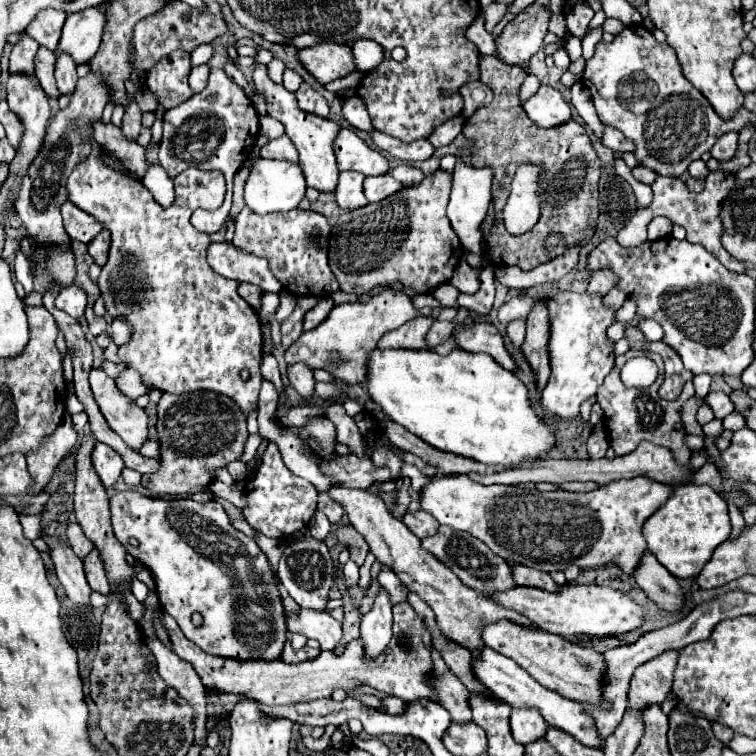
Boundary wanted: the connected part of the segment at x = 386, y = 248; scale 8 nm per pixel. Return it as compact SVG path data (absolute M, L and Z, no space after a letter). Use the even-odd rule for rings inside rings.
M439 168L419 186L341 214L329 240L329 266L341 290L359 296L379 284L399 282L405 290L431 294L439 284L449 282L463 254L445 214L449 192L451 174Z

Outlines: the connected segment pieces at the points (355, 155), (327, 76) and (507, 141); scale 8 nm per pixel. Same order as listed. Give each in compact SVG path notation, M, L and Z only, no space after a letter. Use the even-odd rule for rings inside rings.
M349 128L339 130L333 148L335 148L339 170L355 170L365 176L379 176L389 170L387 158L381 152L369 148L363 142L363 138L359 138Z
M321 42L317 46L299 50L299 60L321 84L333 82L355 72L353 50L347 44Z
M481 56L479 58L479 74L481 82L485 82L493 92L495 100L489 106L481 106L463 126L463 134L475 142L471 150L471 164L473 166L489 166L493 168L493 206L497 224L491 234L485 238L485 252L493 256L495 266L519 266L521 270L531 270L539 264L545 264L565 252L571 246L585 246L591 236L595 234L597 226L597 204L599 204L599 174L601 164L591 146L591 140L585 128L575 122L573 118L553 126L541 128L537 126L523 110L519 100L519 86L517 86L517 68L521 66L507 66L501 64L495 56ZM521 164L535 164L543 170L543 206L539 222L525 234L513 236L503 226L503 208L511 180ZM549 232L559 232L565 236L561 248L547 252L543 250L543 238Z

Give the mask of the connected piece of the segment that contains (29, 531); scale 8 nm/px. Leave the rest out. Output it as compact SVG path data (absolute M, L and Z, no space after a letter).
M21 512L21 526L23 526L25 536L27 536L29 540L39 538L39 534L41 534L40 521L41 515L25 514L25 512Z

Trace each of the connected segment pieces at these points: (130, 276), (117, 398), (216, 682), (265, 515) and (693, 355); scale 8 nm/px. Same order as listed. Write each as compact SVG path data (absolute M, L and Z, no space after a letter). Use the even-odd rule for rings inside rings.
M89 136L89 144L91 152L71 172L71 178L67 180L67 192L75 206L95 216L111 232L109 258L101 268L97 286L111 318L121 318L133 330L131 340L117 350L119 360L127 368L139 372L143 384L149 388L171 394L209 390L233 398L245 416L253 414L257 410L259 366L263 358L261 320L247 300L239 296L239 282L219 276L207 264L205 252L211 244L211 238L209 234L195 230L189 222L195 208L217 208L223 202L225 178L221 172L189 168L173 180L175 200L171 206L163 208L137 176L127 170L111 168L103 162L105 152L93 136ZM241 370L249 370L249 380L239 376Z
M93 368L89 374L95 402L99 404L107 424L115 430L133 450L139 450L147 440L147 414L143 408L125 396L117 384L101 370Z
M399 604L393 606L393 638L387 646L387 650L371 662L363 660L361 652L361 640L353 640L347 644L345 652L337 656L335 652L321 652L313 660L305 660L299 664L287 664L283 660L237 660L237 658L223 658L223 656L213 656L207 652L201 652L197 644L185 638L173 616L167 612L161 612L161 624L165 626L169 634L169 642L175 650L177 656L183 660L191 662L195 672L199 674L201 682L207 688L217 688L225 690L219 698L211 698L213 704L207 706L207 730L211 730L223 710L231 712L233 704L237 702L235 694L245 694L253 696L253 700L261 700L261 704L273 706L273 704L295 704L295 702L311 702L323 696L331 696L333 688L353 688L357 684L367 684L375 690L393 694L405 702L417 700L417 698L429 698L437 700L433 688L425 684L423 676L431 670L431 636L425 632L421 618L409 608L409 604Z
M269 444L259 468L247 480L247 508L243 508L243 514L257 532L269 538L289 538L313 518L317 510L317 494L319 492L311 482L289 472L281 460L277 444Z
M665 236L665 238L659 238L659 240L645 240L643 244L639 244L639 246L635 246L635 248L623 248L615 238L605 238L605 240L601 240L599 246L595 246L595 248L589 252L585 272L587 272L589 276L593 276L595 272L599 272L599 270L603 270L603 268L611 270L611 272L617 276L617 286L615 286L615 288L623 290L623 292L627 294L627 298L637 304L637 314L639 314L639 316L651 318L651 320L655 320L655 322L661 324L661 328L663 328L663 332L665 332L665 334L663 334L663 342L669 344L669 346L681 356L683 366L685 366L687 370L691 370L693 374L741 376L743 370L755 360L753 348L751 348L751 344L753 344L753 330L755 330L755 324L753 324L753 312L755 312L755 304L753 304L755 280L753 280L751 276L747 276L747 274L737 274L737 272L727 270L727 268L725 268L721 262L717 262L717 258L715 258L713 254L709 254L701 244L691 244L691 242L687 242L687 240L677 240L677 238L673 238L673 236Z

